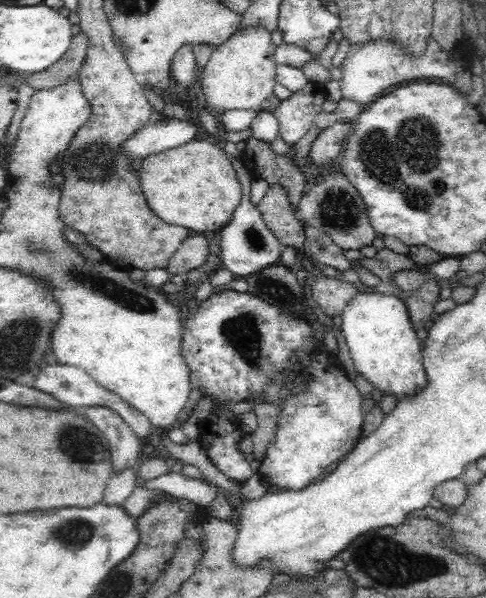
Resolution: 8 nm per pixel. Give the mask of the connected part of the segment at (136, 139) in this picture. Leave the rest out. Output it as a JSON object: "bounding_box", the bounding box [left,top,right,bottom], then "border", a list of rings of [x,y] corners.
{"bounding_box":[122,120,194,161],"border":[[[194,120],[148,123],[122,143],[122,150],[138,161],[158,152],[175,148],[194,140]]]}

